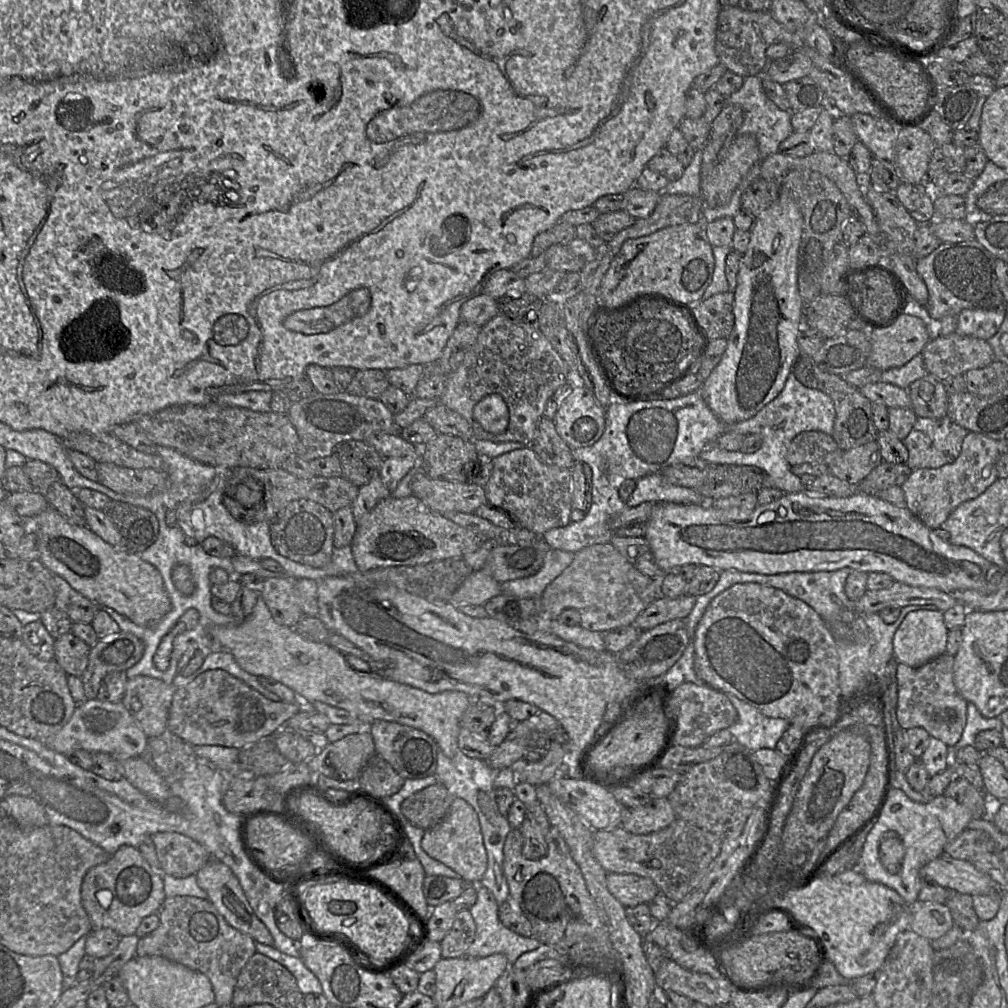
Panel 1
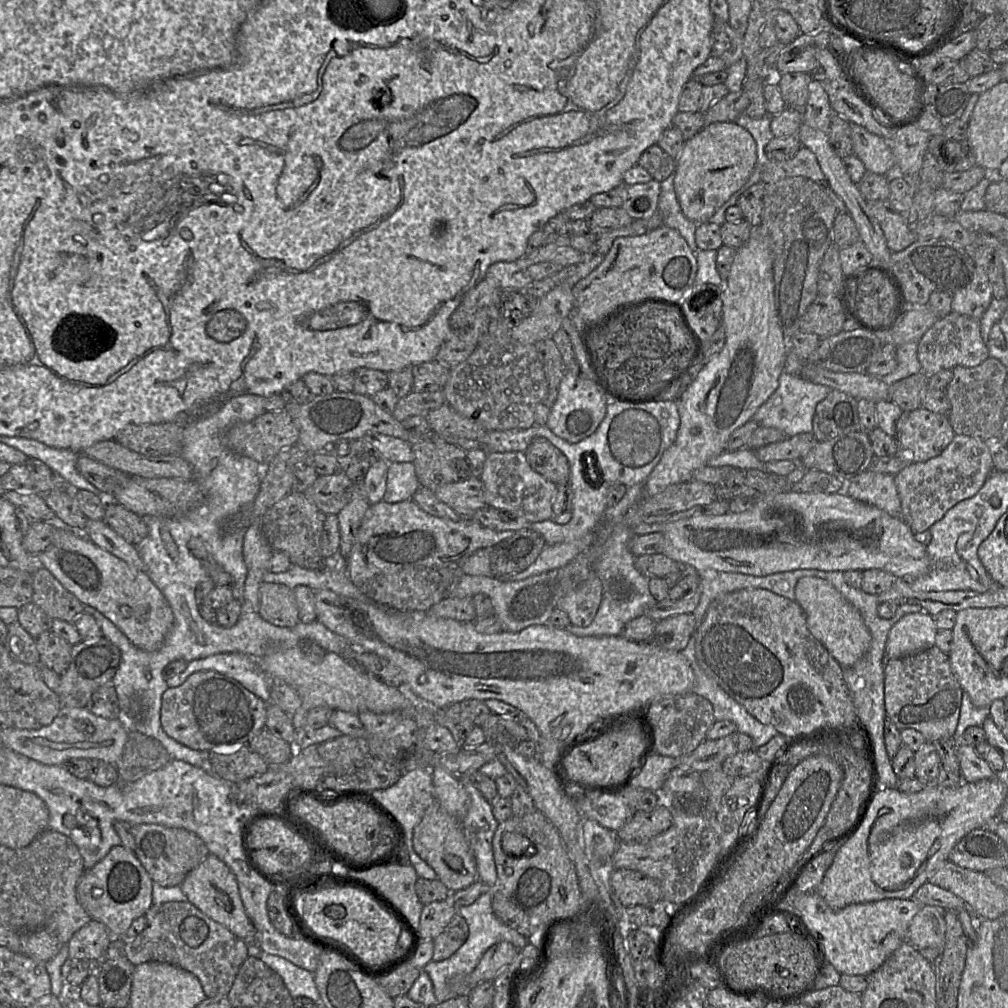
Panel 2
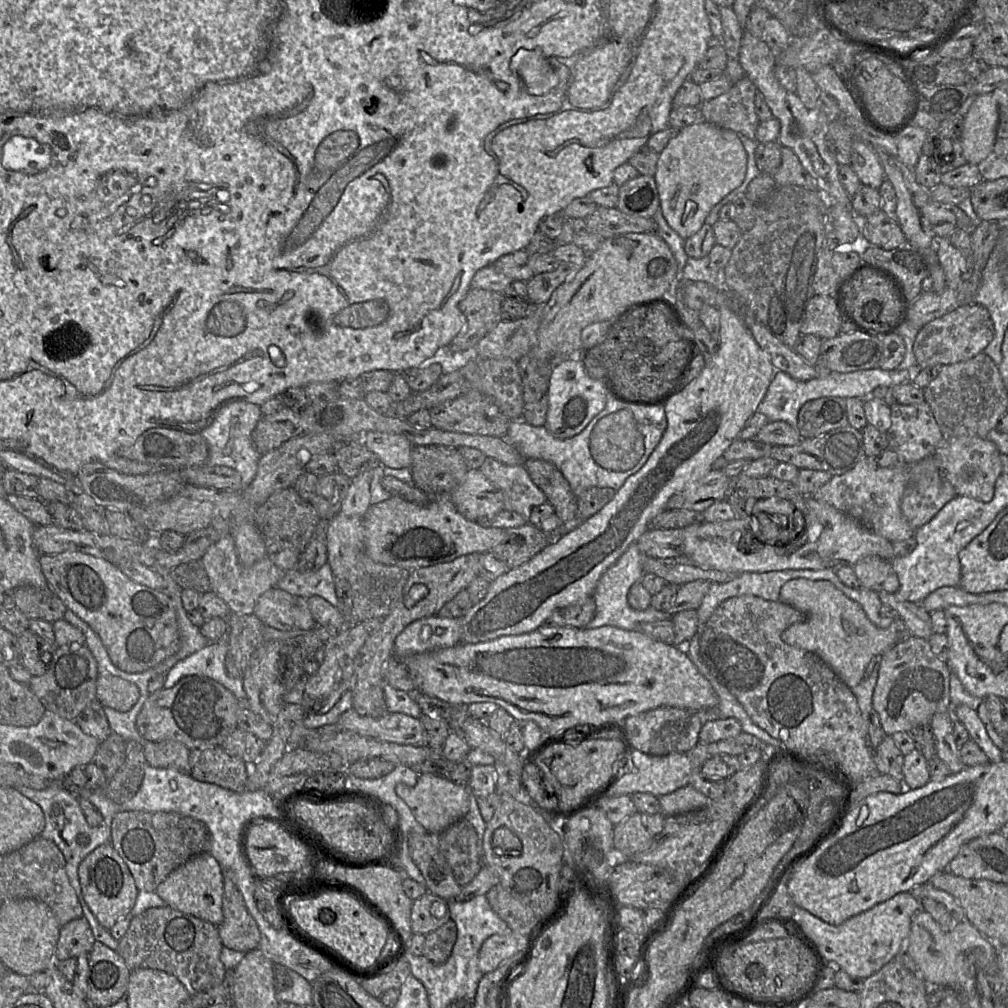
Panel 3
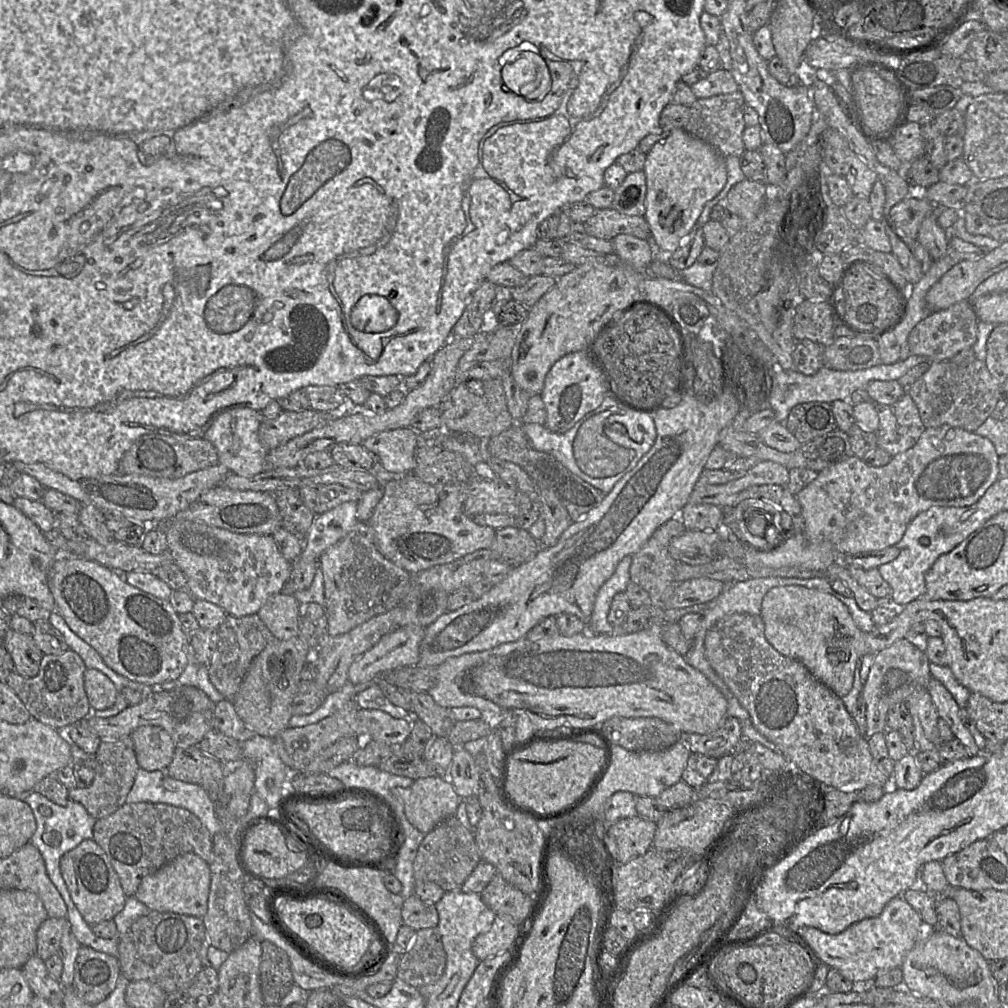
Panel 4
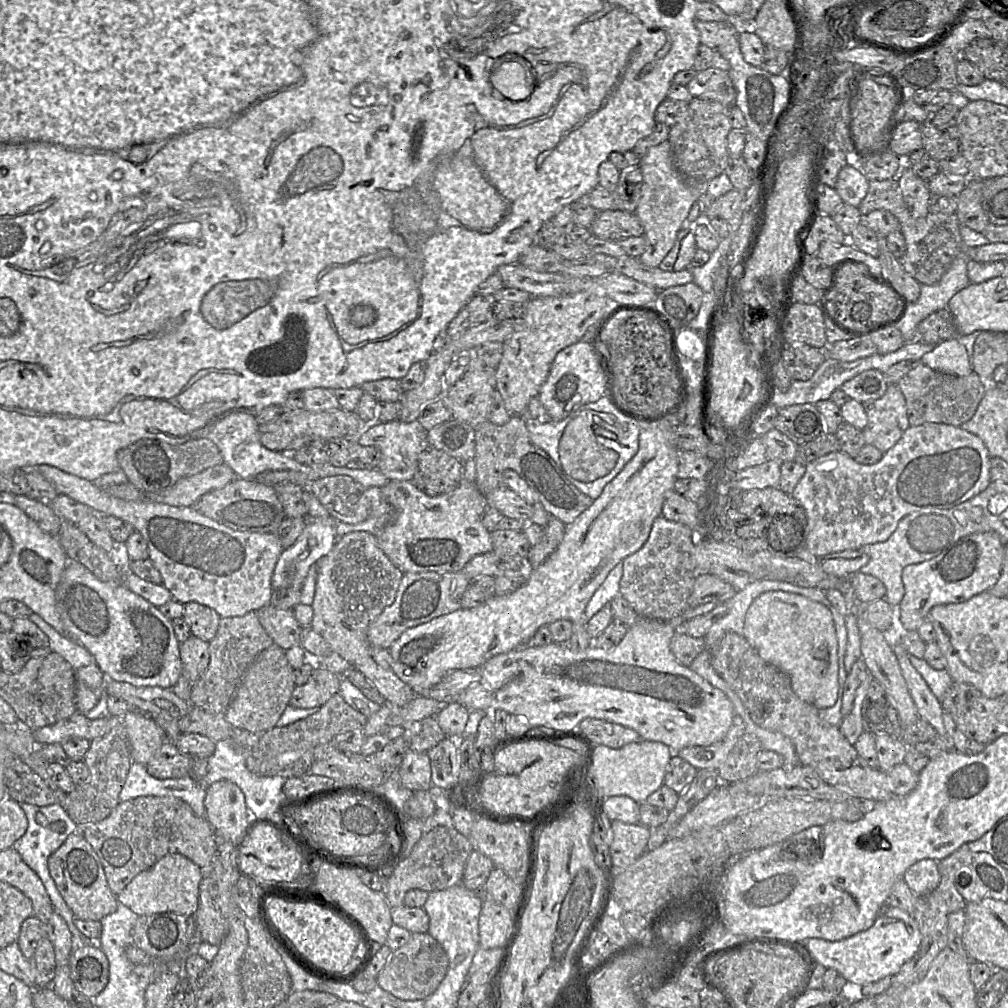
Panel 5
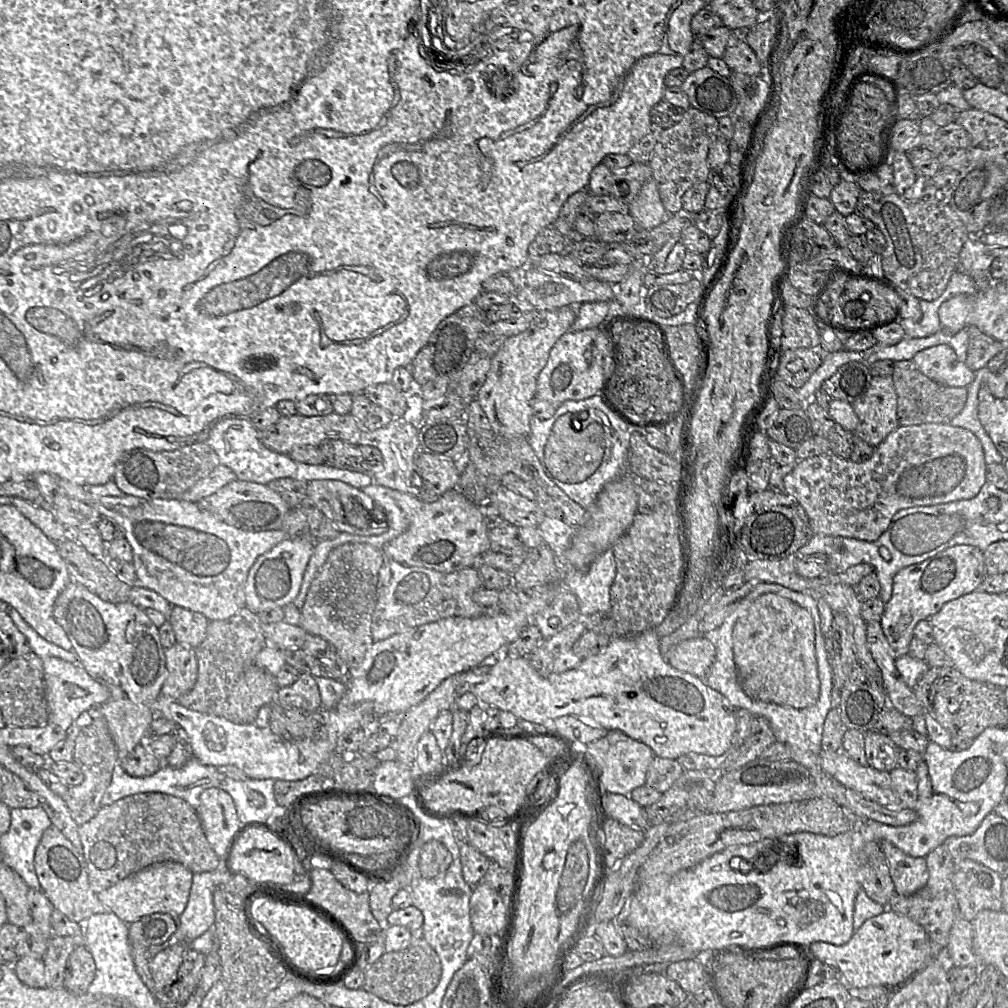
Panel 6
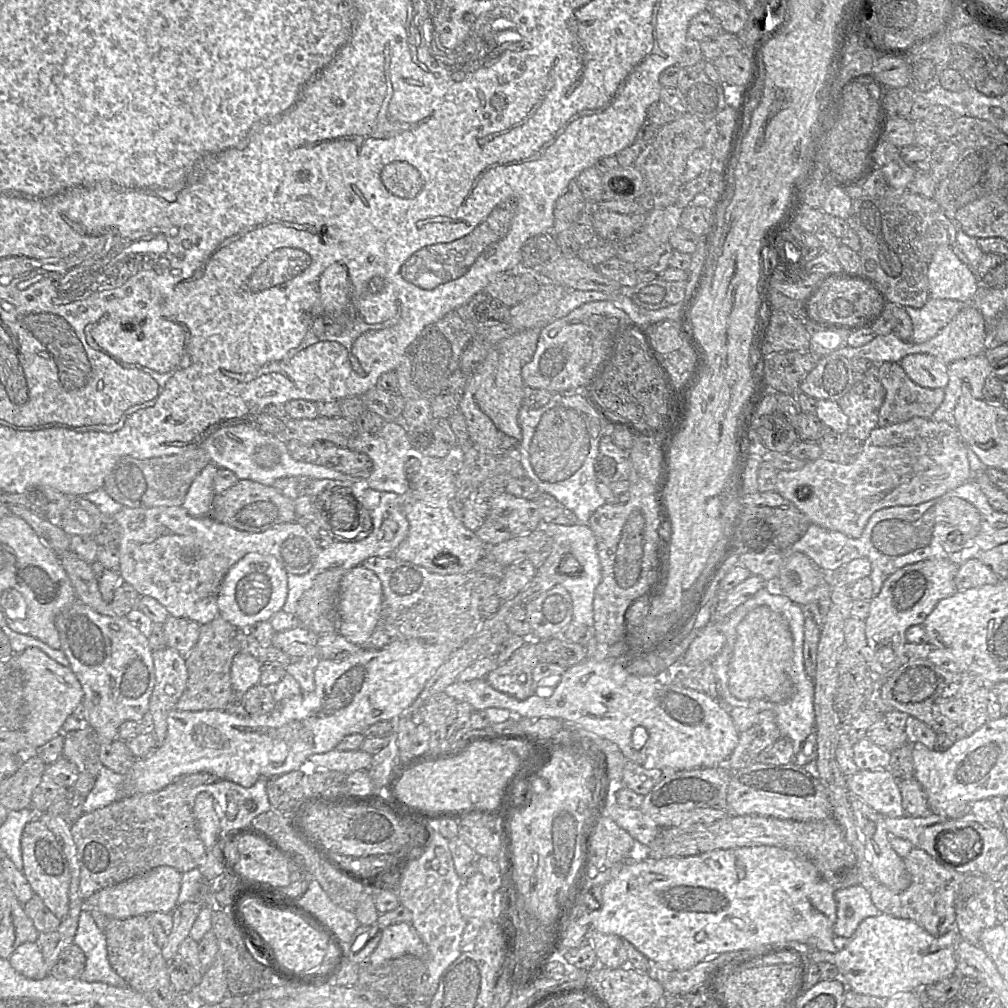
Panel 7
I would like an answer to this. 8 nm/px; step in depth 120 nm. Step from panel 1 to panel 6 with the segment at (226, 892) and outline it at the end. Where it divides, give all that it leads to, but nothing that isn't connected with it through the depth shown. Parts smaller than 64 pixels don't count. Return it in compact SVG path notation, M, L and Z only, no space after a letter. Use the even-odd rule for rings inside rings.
M159 862L98 892L97 897L109 911L127 924L137 921L142 916L154 913L180 915L185 910L189 899L193 874L181 863Z

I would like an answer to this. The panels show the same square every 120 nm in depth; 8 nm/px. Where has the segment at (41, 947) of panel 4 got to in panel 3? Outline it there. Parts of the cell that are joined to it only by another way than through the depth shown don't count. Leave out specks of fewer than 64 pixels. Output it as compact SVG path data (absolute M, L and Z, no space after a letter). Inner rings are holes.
M84 917L74 919L60 927L55 949L55 961L89 954L95 941L88 921Z

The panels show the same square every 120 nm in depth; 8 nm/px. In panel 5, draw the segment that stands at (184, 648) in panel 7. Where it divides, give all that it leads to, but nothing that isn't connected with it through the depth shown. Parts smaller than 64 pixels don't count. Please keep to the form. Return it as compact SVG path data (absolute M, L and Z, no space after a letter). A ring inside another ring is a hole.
M197 602L184 604L182 617L189 625L191 635L207 642L214 638L221 619L215 610Z

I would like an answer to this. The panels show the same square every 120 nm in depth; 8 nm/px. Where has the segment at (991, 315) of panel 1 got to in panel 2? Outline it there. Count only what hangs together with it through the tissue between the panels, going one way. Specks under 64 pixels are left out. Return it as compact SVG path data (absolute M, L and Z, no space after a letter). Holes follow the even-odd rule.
M974 266L970 281L952 295L952 312L980 320L993 298L986 273Z

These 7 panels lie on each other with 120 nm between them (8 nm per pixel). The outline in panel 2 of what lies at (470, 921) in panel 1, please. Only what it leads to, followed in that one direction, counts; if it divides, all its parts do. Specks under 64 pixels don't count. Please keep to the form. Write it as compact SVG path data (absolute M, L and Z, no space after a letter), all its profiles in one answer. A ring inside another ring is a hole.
M455 914L445 929L433 939L432 961L450 958L467 940L468 924L459 914Z

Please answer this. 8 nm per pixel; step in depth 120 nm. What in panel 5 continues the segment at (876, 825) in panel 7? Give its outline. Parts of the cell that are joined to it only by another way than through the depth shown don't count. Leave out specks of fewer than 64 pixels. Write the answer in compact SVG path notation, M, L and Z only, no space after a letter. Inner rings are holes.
M934 859L920 860L906 870L902 879L915 894L926 895L939 885L938 862Z

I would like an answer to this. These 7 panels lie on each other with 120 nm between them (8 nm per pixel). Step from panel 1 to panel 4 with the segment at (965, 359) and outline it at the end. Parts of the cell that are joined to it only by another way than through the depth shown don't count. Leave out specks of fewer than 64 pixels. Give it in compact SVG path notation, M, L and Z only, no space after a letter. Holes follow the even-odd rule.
M962 301L945 310L932 312L910 332L910 351L913 355L924 356L932 362L948 361L962 350L972 348L977 341L978 325L972 301Z

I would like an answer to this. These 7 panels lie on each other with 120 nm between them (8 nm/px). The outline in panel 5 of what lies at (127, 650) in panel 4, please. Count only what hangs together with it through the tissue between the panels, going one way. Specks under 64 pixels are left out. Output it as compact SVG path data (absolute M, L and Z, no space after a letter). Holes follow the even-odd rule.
M69 561L56 588L56 609L69 631L69 639L92 654L96 665L108 680L126 682L137 687L170 688L181 677L183 667L179 652L180 642L175 636L173 619L164 616L158 607L122 583L102 582L81 563Z

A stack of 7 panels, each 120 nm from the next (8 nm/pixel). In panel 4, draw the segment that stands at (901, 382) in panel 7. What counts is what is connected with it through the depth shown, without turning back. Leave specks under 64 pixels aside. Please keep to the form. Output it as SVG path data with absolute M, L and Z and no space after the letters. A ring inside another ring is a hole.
M974 359L967 365L952 361L932 362L930 368L906 388L916 404L926 428L949 425L975 432L1003 402L1000 383L990 374L984 361Z

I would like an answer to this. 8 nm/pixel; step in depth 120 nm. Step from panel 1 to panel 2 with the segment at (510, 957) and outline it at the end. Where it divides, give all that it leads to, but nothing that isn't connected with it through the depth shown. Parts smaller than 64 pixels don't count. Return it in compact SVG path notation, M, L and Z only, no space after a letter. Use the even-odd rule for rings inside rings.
M492 891L483 893L474 903L456 908L456 913L462 916L468 924L468 938L466 942L448 959L443 961L430 961L422 970L425 971L433 984L437 1002L444 1002L452 998L449 981L454 976L467 976L480 962L484 953L493 945L500 942L511 943L518 951L527 944L528 939L516 930L503 924L492 909Z

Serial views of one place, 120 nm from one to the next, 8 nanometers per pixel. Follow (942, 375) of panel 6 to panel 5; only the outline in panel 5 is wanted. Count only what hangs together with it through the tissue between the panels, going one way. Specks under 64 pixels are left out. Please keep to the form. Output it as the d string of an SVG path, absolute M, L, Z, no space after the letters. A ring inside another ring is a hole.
M956 338L937 344L920 362L929 368L956 376L968 376L973 371L968 352Z

